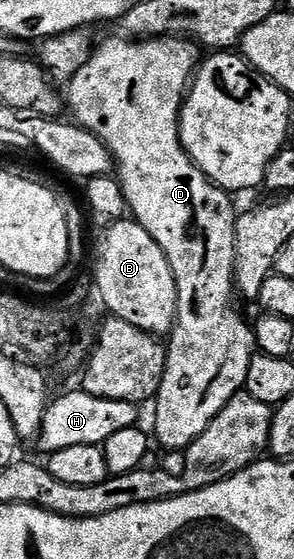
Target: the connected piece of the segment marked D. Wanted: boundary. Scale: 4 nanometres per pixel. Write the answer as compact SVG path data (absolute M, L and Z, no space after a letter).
M164 36L144 40L116 37L107 39L102 46L100 43L90 53L83 68L75 72L67 84L67 106L73 109L72 117L76 125L90 130L111 152L114 163L119 167L119 181L125 193L128 213L139 225L147 228L147 232L151 232L155 244L163 248L171 264L177 289L177 323L167 338L165 371L157 389L153 426L157 429L156 445L158 442L166 446L165 450L169 452L184 452L204 432L207 424L219 416L227 400L242 393L247 380L247 368L255 353L253 326L245 323L244 316L233 307L238 211L233 210L233 202L229 199L232 197L216 186L189 159L189 153L181 146L181 103L185 101L203 58L197 43L187 38Z

